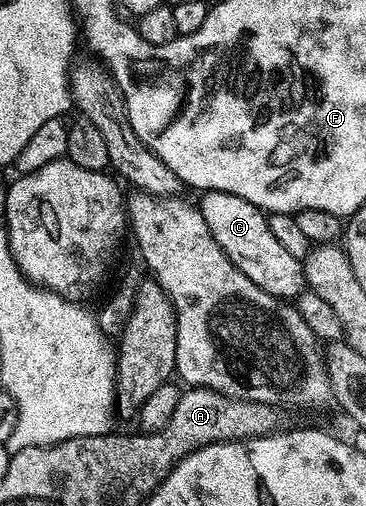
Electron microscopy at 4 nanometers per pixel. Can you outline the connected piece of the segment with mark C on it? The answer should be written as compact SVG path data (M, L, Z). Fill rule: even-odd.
M206 190L201 196L200 211L204 222L208 222L208 230L245 279L247 276L256 287L263 288L270 296L297 298L302 295L307 287L303 261L288 254L288 250L280 246L276 234L272 234L270 221L263 209L227 192Z

